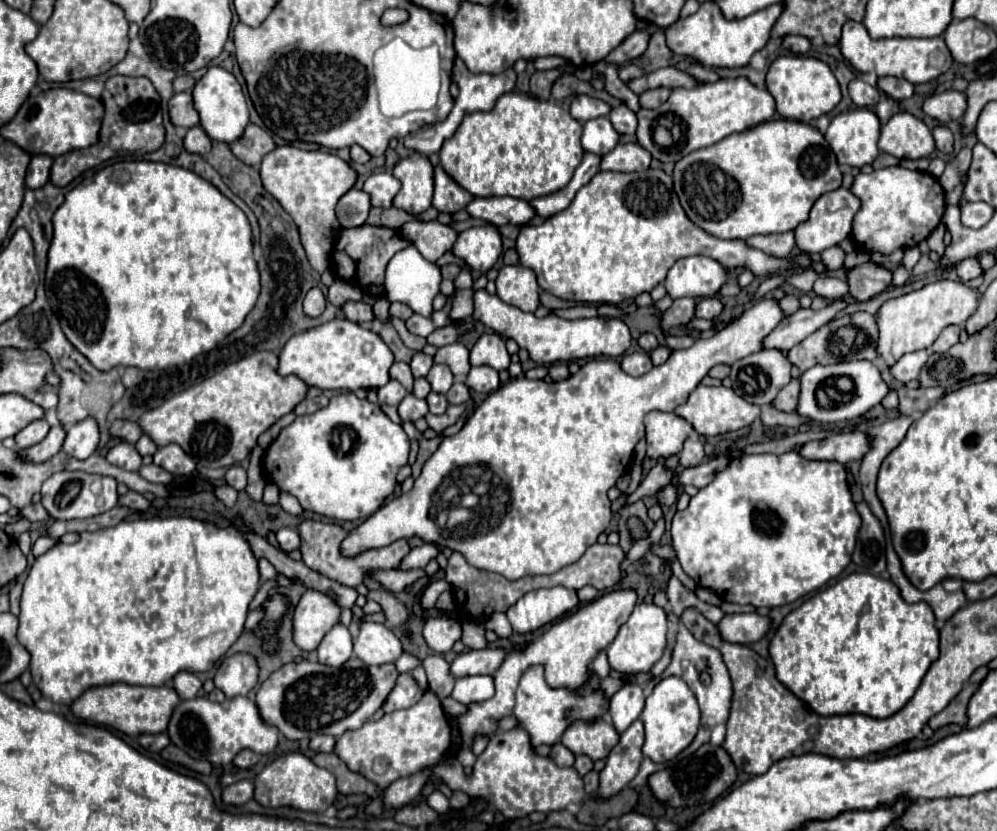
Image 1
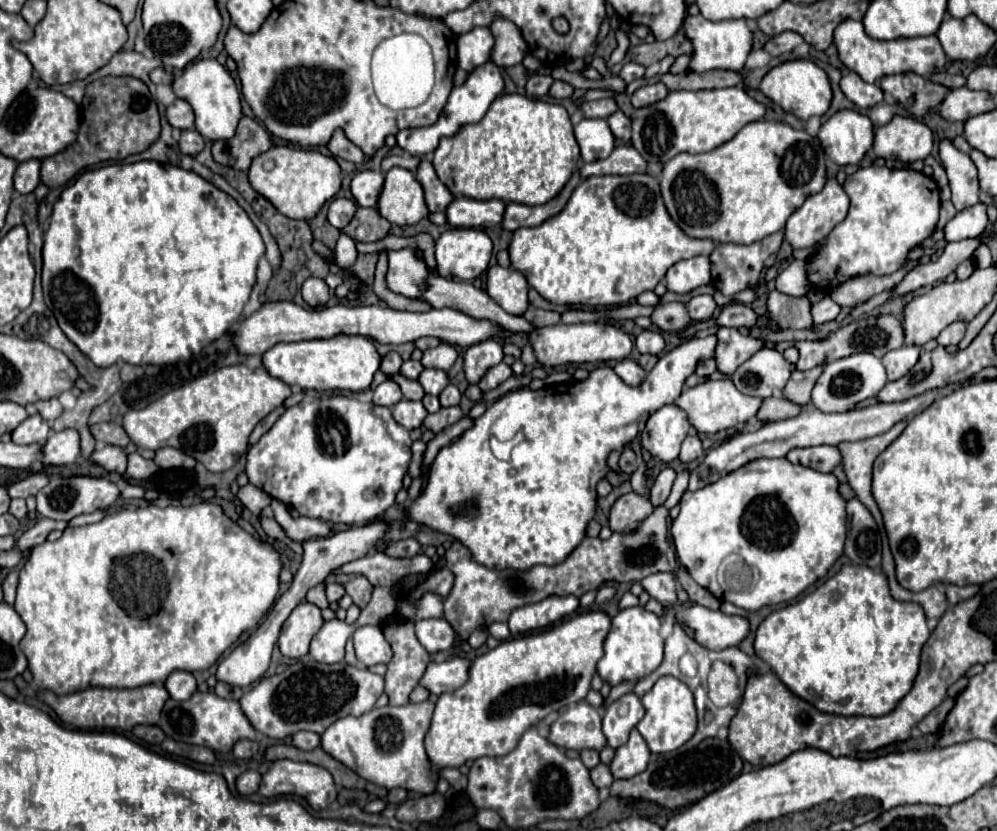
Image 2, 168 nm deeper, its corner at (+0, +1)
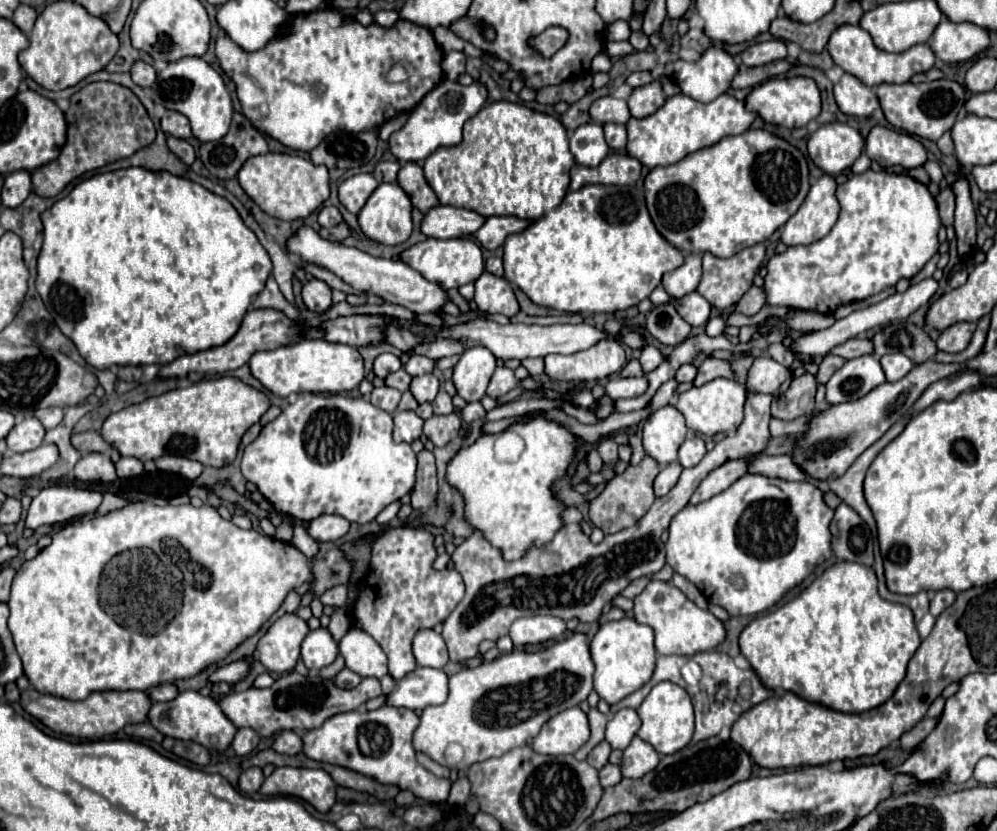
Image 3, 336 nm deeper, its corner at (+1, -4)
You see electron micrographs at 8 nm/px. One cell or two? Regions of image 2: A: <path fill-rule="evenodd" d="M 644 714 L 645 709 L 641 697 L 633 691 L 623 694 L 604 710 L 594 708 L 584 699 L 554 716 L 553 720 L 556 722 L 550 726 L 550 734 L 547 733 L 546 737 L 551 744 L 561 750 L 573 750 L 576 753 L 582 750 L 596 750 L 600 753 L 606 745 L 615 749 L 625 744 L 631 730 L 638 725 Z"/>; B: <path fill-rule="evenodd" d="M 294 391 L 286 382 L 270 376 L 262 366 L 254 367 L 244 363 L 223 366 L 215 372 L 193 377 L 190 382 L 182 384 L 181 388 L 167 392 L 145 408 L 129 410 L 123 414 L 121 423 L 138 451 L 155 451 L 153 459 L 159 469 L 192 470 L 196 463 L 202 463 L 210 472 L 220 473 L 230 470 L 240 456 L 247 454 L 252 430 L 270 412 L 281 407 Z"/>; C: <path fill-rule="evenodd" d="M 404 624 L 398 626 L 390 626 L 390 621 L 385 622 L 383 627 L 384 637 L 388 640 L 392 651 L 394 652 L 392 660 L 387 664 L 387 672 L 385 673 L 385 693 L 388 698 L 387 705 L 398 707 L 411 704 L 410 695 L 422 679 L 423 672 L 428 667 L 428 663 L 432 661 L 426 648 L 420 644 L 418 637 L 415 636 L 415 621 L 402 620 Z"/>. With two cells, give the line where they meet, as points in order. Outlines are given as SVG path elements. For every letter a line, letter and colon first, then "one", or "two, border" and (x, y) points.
A: two, border (602, 710), (601, 729), (607, 744)
B: two, border (154, 450), (162, 446), (177, 447), (197, 462)
C: one

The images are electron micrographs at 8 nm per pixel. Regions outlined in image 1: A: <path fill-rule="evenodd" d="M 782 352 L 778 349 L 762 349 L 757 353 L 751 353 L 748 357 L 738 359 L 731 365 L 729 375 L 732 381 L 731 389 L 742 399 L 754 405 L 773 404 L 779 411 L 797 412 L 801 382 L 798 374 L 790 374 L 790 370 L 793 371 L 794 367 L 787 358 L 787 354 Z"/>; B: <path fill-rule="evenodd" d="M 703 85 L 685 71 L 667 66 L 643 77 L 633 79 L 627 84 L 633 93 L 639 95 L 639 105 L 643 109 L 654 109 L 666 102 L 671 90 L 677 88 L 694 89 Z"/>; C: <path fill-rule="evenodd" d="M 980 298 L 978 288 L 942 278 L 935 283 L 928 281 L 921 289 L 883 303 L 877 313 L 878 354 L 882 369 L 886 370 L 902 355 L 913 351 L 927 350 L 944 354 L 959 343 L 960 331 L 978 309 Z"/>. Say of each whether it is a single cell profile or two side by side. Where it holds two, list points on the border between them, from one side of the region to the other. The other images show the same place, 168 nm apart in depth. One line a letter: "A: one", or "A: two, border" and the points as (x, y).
A: two, border (794, 375), (773, 398), (773, 403)
B: two, border (670, 90), (665, 86), (657, 86), (645, 90), (639, 96)
C: two, border (962, 327), (958, 324), (949, 324), (933, 341), (929, 348), (930, 350)

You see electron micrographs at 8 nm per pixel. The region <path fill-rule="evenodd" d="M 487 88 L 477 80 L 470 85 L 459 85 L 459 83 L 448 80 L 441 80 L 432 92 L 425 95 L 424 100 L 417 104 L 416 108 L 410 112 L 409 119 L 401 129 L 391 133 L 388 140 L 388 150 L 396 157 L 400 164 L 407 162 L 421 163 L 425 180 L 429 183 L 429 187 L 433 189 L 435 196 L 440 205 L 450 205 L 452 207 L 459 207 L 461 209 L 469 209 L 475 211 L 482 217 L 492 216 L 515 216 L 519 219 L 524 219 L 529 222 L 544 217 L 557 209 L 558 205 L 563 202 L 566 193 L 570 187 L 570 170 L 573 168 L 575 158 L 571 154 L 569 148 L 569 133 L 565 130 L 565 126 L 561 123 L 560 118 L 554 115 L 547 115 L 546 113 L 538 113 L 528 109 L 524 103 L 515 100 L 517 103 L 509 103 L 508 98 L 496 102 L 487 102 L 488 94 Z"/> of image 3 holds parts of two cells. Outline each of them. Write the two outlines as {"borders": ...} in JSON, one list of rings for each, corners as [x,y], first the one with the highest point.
{"borders":[[[[441,80],[432,92],[425,95],[424,100],[410,112],[409,119],[401,129],[391,133],[388,140],[388,150],[400,164],[407,162],[423,163],[440,147],[458,145],[462,140],[462,130],[465,123],[474,117],[487,103],[487,88],[477,80],[470,85]]],[[[508,98],[496,102],[487,102],[484,107],[474,117],[469,119],[462,130],[462,140],[458,145],[451,147],[440,147],[432,155],[429,155],[424,162],[421,163],[425,180],[429,183],[429,187],[433,189],[435,196],[440,205],[450,205],[452,207],[459,207],[461,209],[469,209],[469,211],[475,211],[482,217],[492,216],[515,216],[519,219],[524,219],[529,222],[544,217],[551,213],[551,211],[557,209],[558,205],[563,202],[566,193],[570,187],[570,170],[573,168],[575,158],[571,154],[569,148],[569,133],[565,130],[565,126],[561,123],[560,118],[554,115],[547,115],[546,113],[538,113],[528,109],[524,103],[519,100],[515,100],[517,103],[509,103]]]]}

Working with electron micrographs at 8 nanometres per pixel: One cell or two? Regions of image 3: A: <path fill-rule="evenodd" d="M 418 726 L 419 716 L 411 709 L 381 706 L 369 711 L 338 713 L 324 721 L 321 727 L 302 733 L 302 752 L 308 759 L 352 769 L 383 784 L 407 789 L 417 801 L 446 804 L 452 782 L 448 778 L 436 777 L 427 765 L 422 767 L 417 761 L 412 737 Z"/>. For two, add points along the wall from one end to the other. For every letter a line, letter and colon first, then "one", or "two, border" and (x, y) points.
A: one

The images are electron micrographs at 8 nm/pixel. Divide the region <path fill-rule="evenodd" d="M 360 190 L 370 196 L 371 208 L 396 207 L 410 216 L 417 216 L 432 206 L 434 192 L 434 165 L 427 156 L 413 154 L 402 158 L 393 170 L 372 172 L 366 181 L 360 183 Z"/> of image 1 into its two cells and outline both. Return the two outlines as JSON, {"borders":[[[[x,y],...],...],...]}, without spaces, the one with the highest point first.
{"borders":[[[[414,153],[412,156],[406,157],[406,159],[402,158],[390,172],[401,183],[401,188],[392,199],[393,207],[406,211],[410,216],[417,216],[432,206],[434,165],[431,164],[431,160],[427,156]]],[[[386,169],[372,172],[366,181],[360,183],[360,190],[370,196],[371,208],[392,207],[392,199],[400,188],[400,181]]]]}

